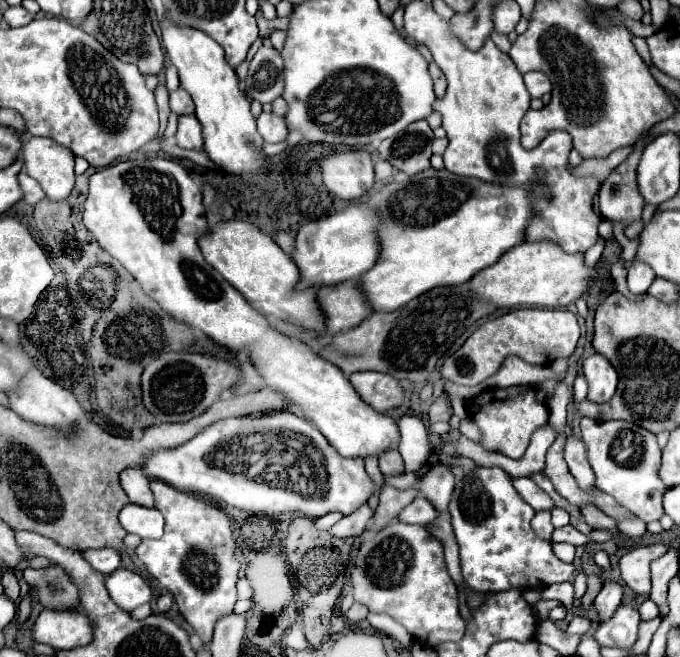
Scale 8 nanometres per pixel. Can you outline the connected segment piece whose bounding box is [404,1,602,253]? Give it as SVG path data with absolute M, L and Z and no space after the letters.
M414 1L406 5L404 9L404 29L408 35L424 43L432 55L434 63L444 71L448 79L448 89L444 99L438 99L434 103L434 111L442 113L442 127L448 137L448 147L444 153L444 163L446 169L454 175L460 177L476 177L480 181L488 183L500 183L508 187L532 183L532 221L526 227L526 239L524 243L534 243L534 241L552 241L560 245L566 253L586 253L590 247L598 243L598 225L602 221L600 211L598 211L598 189L600 181L596 177L576 177L568 169L568 155L572 149L572 137L564 131L554 131L550 133L536 149L526 151L520 145L520 129L518 123L522 115L530 108L531 96L526 93L526 85L522 81L522 75L518 73L514 61L502 53L492 41L484 45L480 51L468 51L456 37L450 35L448 31L448 21L440 19L440 15L434 13L432 7L424 5L422 1Z

